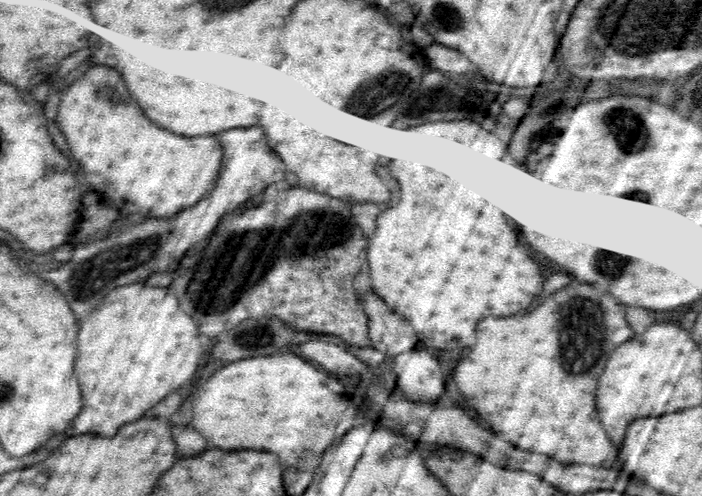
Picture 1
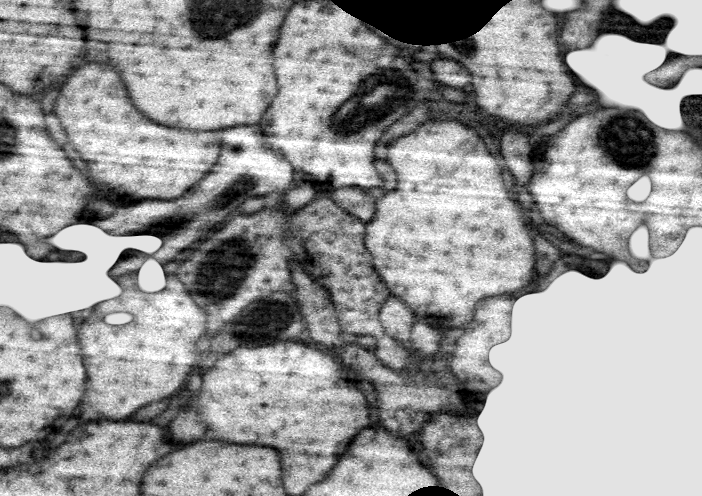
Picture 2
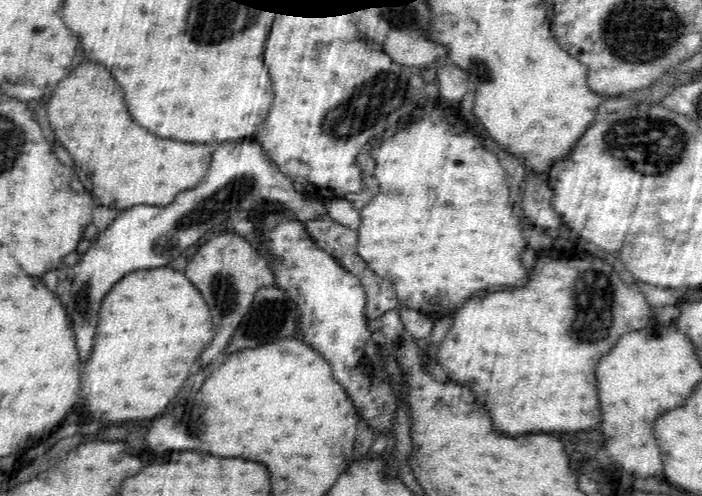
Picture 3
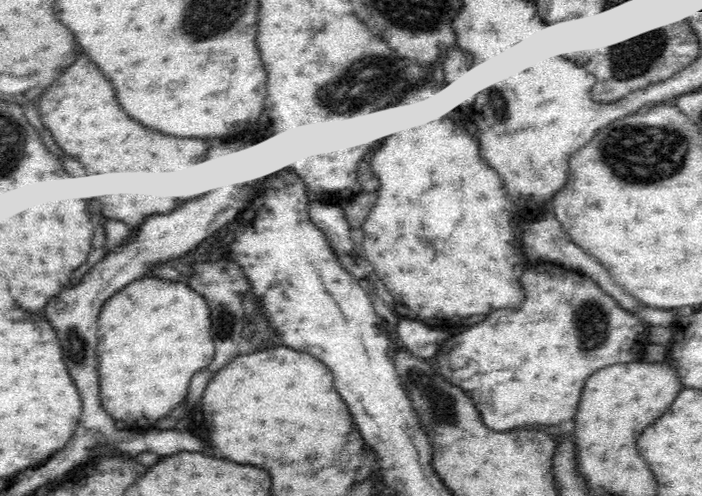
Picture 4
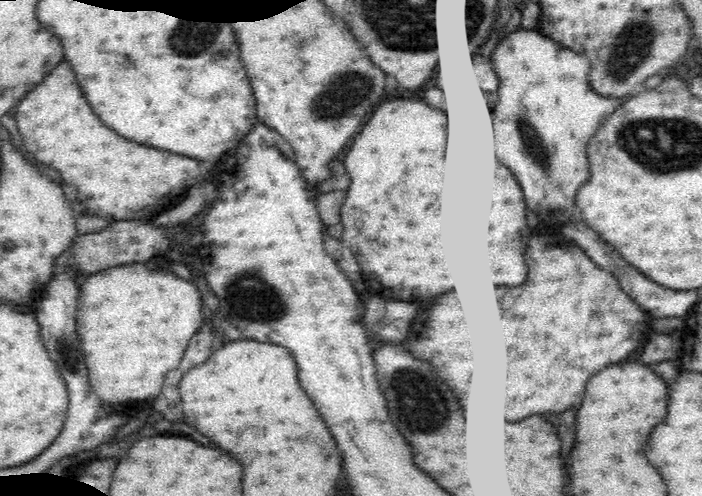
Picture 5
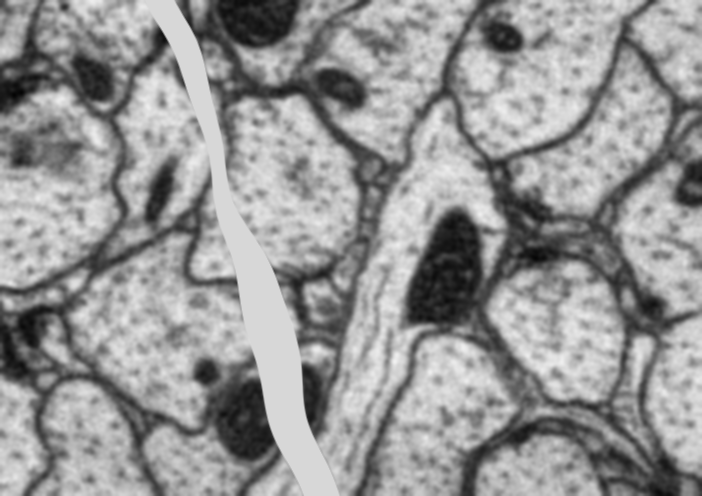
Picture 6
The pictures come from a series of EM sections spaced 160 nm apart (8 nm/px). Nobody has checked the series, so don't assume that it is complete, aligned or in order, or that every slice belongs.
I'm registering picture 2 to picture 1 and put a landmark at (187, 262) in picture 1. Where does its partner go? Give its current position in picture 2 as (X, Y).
(191, 251)

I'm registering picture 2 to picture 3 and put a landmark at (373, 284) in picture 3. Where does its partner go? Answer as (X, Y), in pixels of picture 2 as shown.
(376, 286)

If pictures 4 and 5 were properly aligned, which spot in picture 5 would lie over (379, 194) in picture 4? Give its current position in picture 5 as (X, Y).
(361, 183)

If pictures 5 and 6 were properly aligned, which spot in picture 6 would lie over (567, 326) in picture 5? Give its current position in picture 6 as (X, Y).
(131, 325)

